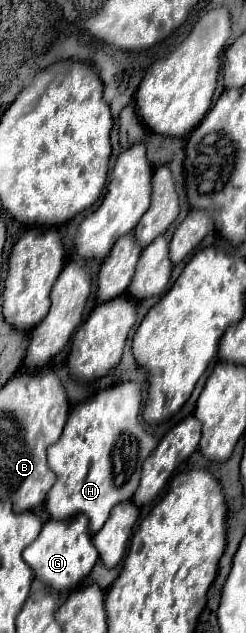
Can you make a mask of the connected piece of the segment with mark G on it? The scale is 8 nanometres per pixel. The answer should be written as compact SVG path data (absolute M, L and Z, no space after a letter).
M80 513L64 521L56 521L56 519L46 521L40 535L28 549L24 549L22 557L30 565L34 575L46 585L50 585L52 589L58 589L58 591L76 589L80 581L92 571L98 559L98 551L92 545L92 535L88 529L88 517Z

